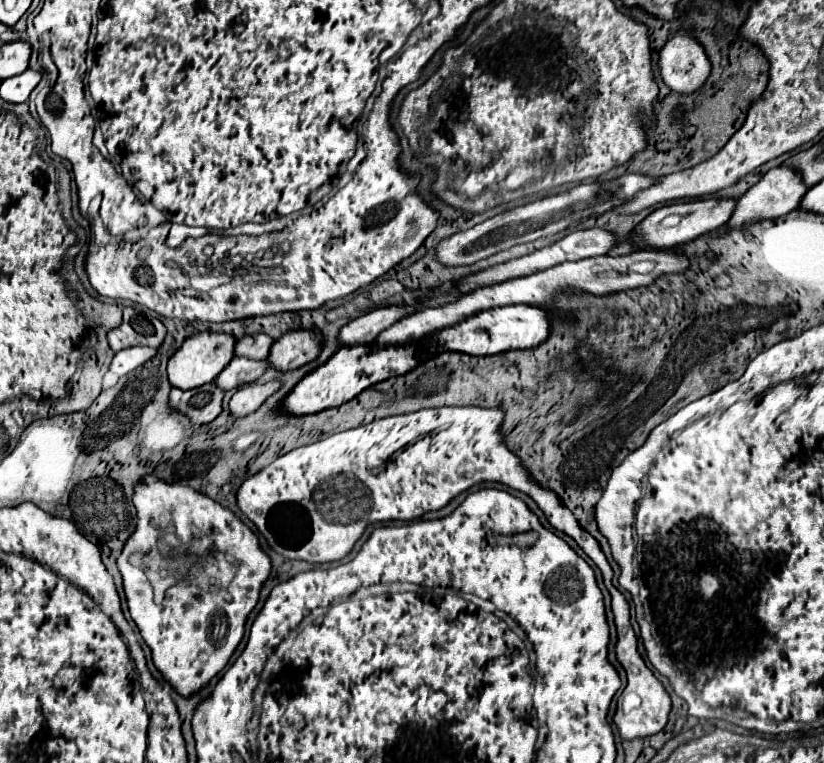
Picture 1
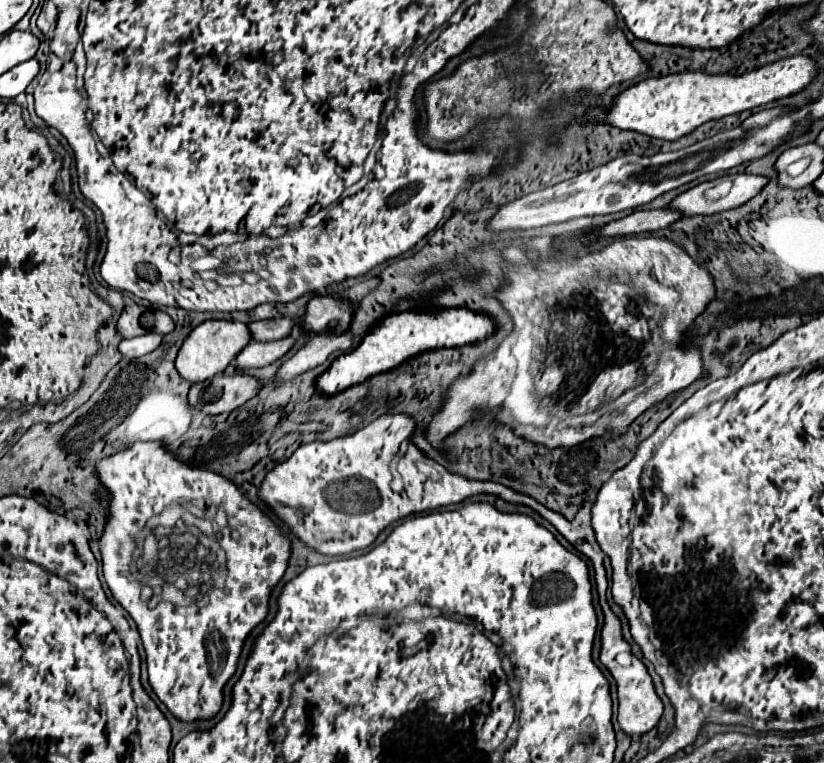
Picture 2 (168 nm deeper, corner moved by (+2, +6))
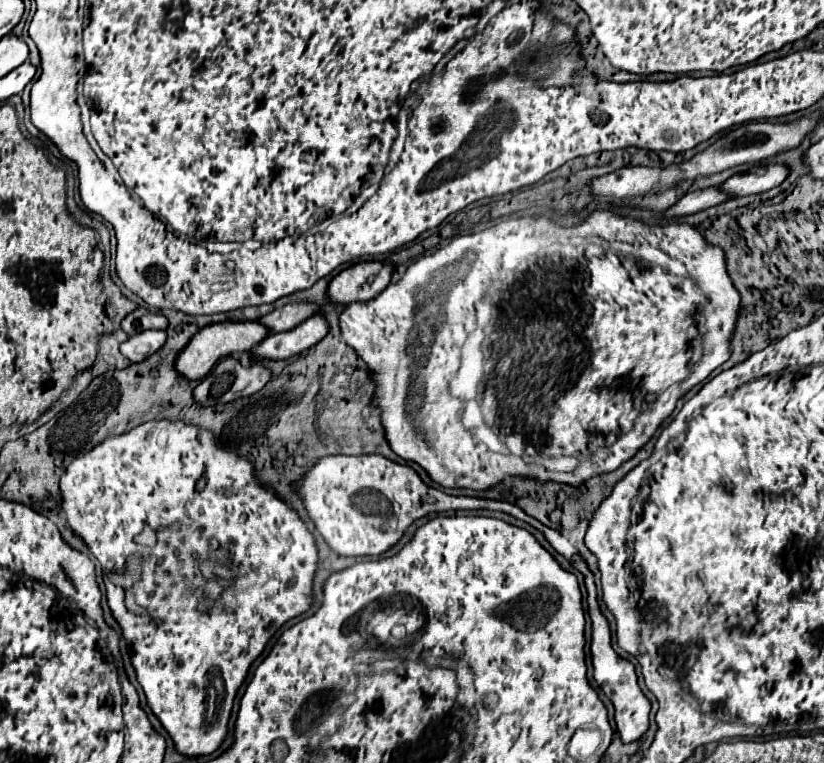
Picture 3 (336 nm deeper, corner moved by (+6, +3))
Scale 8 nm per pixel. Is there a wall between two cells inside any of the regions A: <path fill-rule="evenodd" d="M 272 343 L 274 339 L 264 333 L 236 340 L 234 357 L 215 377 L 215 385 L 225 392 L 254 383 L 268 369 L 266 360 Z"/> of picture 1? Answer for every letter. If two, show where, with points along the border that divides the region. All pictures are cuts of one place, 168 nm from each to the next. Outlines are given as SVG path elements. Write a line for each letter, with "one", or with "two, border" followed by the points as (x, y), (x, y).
A: two, border (234, 357), (243, 356), (253, 360), (265, 361)

